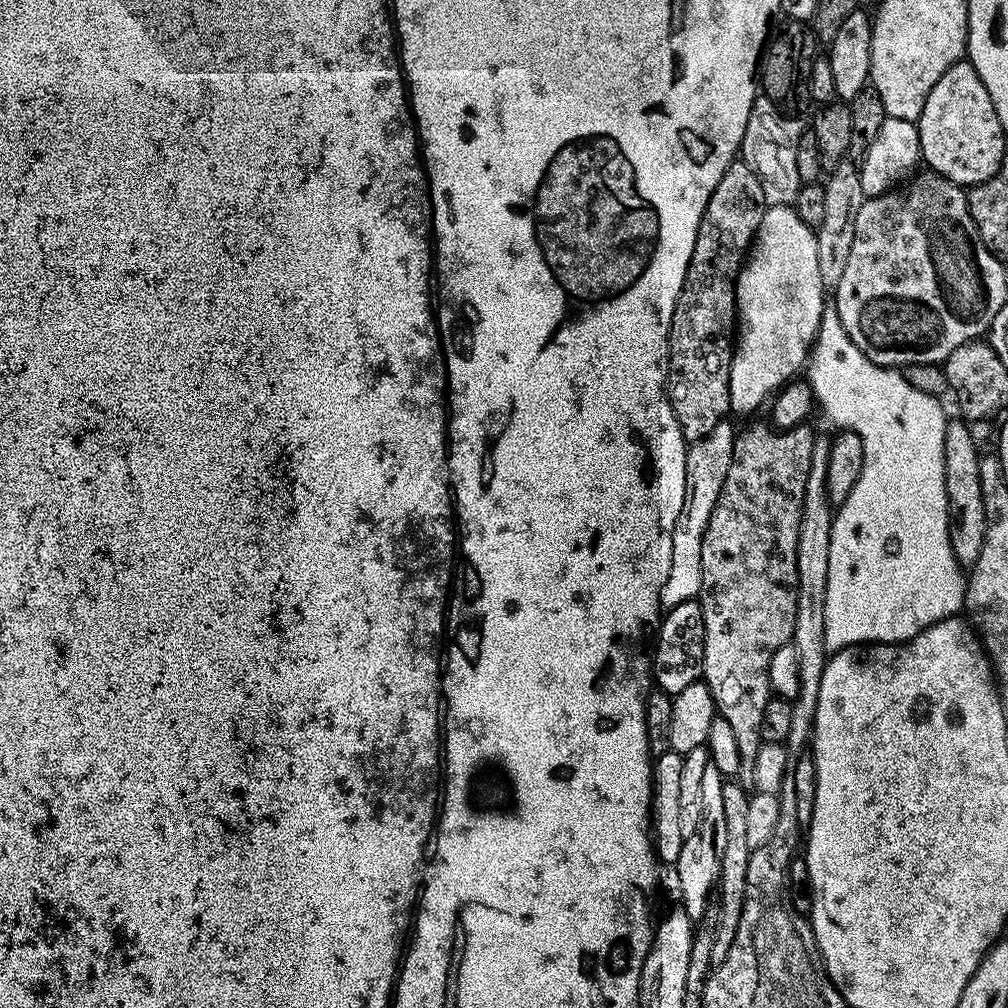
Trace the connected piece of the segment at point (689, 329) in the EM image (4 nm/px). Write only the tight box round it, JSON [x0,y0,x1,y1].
[668,158,768,441]

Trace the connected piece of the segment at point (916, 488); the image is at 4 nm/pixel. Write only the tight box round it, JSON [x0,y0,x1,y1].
[807,314,966,653]

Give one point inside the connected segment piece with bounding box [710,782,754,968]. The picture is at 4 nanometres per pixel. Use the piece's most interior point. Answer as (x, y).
(737, 854)

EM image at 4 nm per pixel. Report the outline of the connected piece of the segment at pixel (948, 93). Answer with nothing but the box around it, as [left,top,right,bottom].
[918,59,1006,186]

